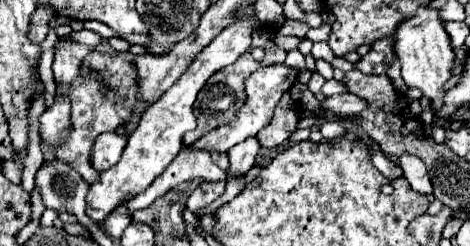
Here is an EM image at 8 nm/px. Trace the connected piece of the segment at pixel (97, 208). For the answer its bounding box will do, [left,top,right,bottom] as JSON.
[86,16,260,224]

